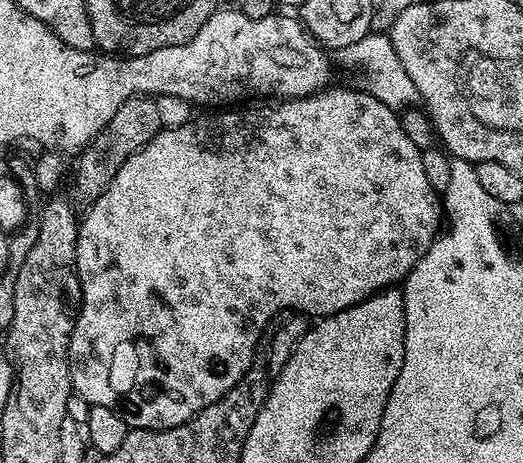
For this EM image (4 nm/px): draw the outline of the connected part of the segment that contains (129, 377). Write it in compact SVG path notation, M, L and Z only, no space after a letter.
M327 86L325 89L317 91L315 95L305 95L299 99L283 99L277 104L279 107L250 107L247 111L218 109L213 113L202 113L199 119L197 116L179 127L167 127L159 131L156 137L152 137L152 141L148 141L148 145L144 145L136 153L132 153L132 157L128 157L128 161L124 161L124 165L120 165L120 173L116 173L116 177L112 177L112 185L108 185L108 189L104 189L102 196L85 208L86 219L84 215L78 224L74 267L76 268L76 279L78 275L78 283L82 286L82 308L79 309L78 315L76 311L76 318L73 320L70 332L70 385L75 396L83 398L91 407L112 409L126 422L127 428L130 429L163 431L164 429L172 429L176 425L184 425L196 413L200 413L208 405L223 399L228 393L228 389L232 389L242 380L248 368L255 366L254 342L257 341L258 334L262 330L265 332L271 326L270 318L273 315L279 314L278 316L281 316L283 313L290 313L295 309L310 317L335 315L360 301L369 299L371 295L393 288L405 280L416 265L416 261L420 261L420 257L424 257L426 250L434 244L435 239L440 234L440 228L444 223L443 200L440 198L440 193L432 185L432 181L428 181L428 173L424 173L422 151L420 147L414 144L413 137L402 128L402 123L398 120L399 112L393 107L384 105L384 101L380 101L365 89L353 91L350 87L334 86Z

